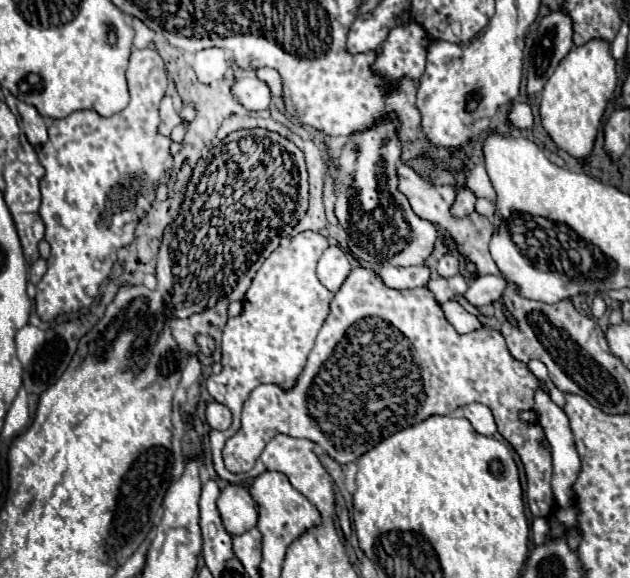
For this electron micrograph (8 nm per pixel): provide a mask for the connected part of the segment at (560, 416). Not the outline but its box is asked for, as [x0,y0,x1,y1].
[534,387,580,507]

